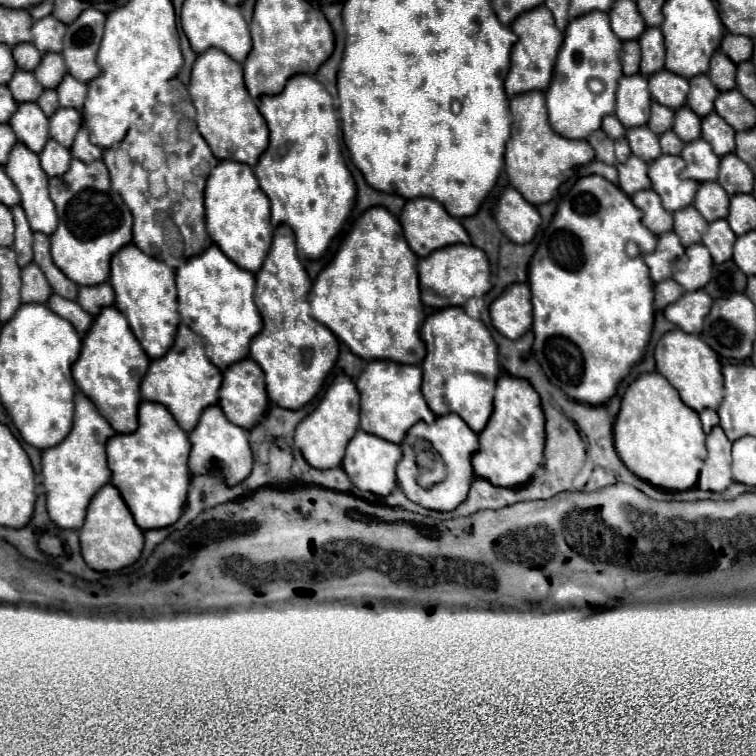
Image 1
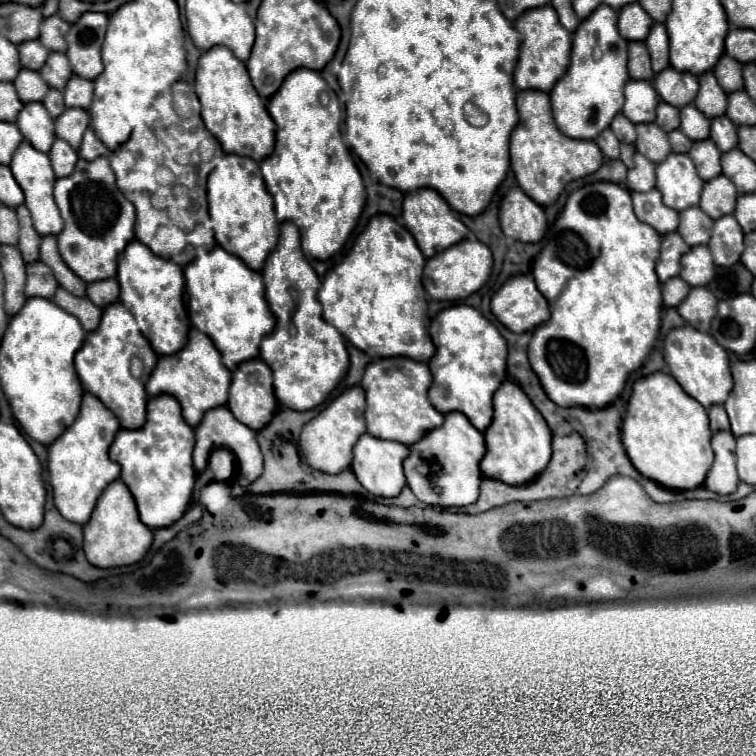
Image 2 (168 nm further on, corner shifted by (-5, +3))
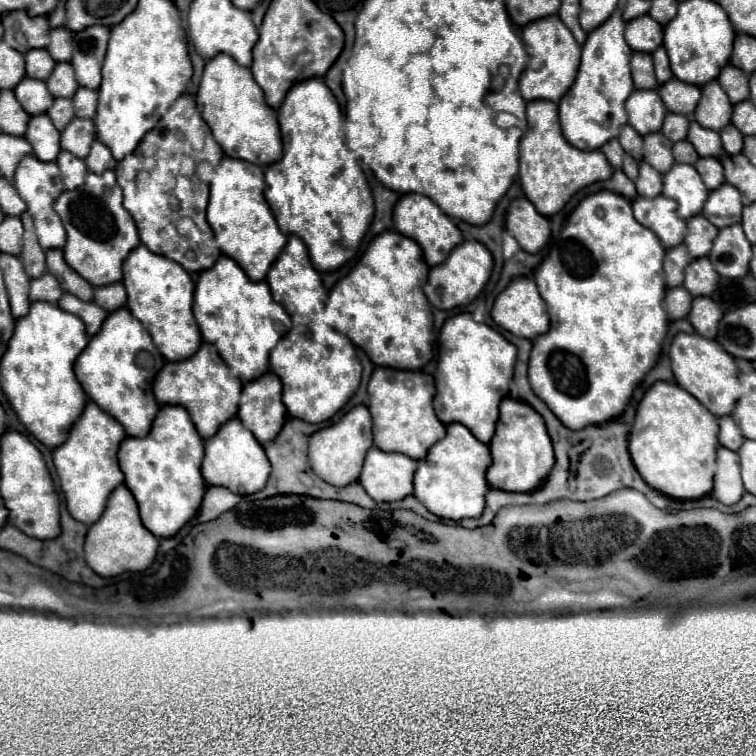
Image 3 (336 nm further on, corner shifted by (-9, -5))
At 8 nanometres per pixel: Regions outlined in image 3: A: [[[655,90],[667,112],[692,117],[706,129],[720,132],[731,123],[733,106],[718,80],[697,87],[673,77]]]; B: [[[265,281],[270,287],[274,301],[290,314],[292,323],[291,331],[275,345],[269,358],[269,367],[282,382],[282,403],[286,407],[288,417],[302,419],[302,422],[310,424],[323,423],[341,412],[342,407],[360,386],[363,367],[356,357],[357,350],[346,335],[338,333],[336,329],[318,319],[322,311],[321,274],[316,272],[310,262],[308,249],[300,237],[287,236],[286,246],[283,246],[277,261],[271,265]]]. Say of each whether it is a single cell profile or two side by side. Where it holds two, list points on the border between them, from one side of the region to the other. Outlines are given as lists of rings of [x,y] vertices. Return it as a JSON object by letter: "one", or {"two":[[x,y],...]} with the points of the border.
{"A":{"two":[[701,87],[701,96],[693,110],[692,116]]},"B":"one"}

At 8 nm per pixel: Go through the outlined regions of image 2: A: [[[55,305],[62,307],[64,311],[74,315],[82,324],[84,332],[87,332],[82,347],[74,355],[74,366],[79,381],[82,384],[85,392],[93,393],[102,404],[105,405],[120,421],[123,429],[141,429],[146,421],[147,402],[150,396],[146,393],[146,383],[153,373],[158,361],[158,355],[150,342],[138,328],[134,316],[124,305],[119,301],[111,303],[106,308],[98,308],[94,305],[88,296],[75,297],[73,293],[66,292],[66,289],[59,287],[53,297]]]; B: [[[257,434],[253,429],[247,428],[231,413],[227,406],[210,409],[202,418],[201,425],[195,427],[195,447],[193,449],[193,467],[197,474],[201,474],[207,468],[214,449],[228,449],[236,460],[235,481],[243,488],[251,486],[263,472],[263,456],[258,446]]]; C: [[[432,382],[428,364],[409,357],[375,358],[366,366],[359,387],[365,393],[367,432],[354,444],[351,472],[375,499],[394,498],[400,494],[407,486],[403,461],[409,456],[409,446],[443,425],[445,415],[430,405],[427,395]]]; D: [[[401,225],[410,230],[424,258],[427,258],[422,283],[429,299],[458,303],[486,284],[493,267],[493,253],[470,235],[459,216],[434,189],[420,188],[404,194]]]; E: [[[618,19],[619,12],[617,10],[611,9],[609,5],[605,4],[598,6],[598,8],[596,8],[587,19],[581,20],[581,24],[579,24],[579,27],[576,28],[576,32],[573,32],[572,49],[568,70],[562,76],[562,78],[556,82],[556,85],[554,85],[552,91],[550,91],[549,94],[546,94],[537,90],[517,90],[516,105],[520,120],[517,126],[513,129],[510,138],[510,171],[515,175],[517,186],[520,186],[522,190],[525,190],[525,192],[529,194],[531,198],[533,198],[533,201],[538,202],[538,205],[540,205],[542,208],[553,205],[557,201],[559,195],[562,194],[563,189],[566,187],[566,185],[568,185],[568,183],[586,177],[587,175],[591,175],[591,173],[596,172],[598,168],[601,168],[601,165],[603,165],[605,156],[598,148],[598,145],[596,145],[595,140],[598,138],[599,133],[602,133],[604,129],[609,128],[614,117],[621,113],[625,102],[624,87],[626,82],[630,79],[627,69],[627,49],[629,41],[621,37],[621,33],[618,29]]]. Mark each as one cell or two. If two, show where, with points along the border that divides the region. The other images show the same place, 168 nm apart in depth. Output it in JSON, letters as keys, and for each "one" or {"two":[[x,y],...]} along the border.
{"A":{"two":[[103,308],[97,326],[87,332]]},"B":"one","C":{"two":[[367,432],[378,438],[396,440],[408,446]]},"D":{"two":[[470,236],[459,240],[448,248],[443,248],[427,258]]},"E":{"two":[[549,94],[550,111],[554,125],[562,133],[572,138],[594,140]]}}

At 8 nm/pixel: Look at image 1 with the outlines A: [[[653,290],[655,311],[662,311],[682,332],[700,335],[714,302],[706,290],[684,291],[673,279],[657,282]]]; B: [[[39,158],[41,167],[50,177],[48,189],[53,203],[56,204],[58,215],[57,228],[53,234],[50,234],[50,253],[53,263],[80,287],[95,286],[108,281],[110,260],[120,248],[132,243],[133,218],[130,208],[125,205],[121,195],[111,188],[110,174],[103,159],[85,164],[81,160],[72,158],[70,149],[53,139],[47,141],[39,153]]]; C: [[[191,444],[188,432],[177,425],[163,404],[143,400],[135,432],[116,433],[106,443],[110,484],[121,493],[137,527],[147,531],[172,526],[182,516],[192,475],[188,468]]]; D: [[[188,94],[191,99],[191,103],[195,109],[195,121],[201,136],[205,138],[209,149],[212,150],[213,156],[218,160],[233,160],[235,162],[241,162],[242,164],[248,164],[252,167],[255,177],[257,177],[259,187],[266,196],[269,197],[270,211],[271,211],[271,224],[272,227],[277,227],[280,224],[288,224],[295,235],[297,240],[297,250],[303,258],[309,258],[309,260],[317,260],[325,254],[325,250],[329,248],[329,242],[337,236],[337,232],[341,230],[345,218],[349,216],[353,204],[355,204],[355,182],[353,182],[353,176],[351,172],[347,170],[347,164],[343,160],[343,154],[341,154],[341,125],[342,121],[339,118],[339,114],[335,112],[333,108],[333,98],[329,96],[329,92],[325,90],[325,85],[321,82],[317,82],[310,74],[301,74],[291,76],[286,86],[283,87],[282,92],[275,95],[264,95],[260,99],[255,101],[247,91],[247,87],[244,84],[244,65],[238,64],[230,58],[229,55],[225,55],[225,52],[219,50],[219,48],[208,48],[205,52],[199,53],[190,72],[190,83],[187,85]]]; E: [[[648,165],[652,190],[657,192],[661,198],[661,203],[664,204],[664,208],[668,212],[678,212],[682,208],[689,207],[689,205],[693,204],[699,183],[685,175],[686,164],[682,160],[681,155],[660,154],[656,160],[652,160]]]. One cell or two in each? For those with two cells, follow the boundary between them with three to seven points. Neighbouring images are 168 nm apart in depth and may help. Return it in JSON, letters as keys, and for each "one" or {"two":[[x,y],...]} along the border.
{"A":{"two":[[684,291],[678,299],[670,303],[662,311]]},"B":{"two":[[72,158],[68,168],[62,174],[50,177]]},"C":"one","D":{"two":[[256,101],[257,109],[268,128],[269,137],[266,148],[258,157],[253,167]]},"E":"one"}

